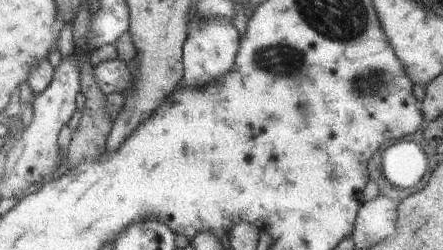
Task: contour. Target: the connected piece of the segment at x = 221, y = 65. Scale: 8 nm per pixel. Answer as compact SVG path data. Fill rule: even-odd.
M219 18L193 20L193 30L190 30L184 53L184 83L195 88L205 88L209 84L219 82L234 68L240 45L241 35L231 20L219 20Z

